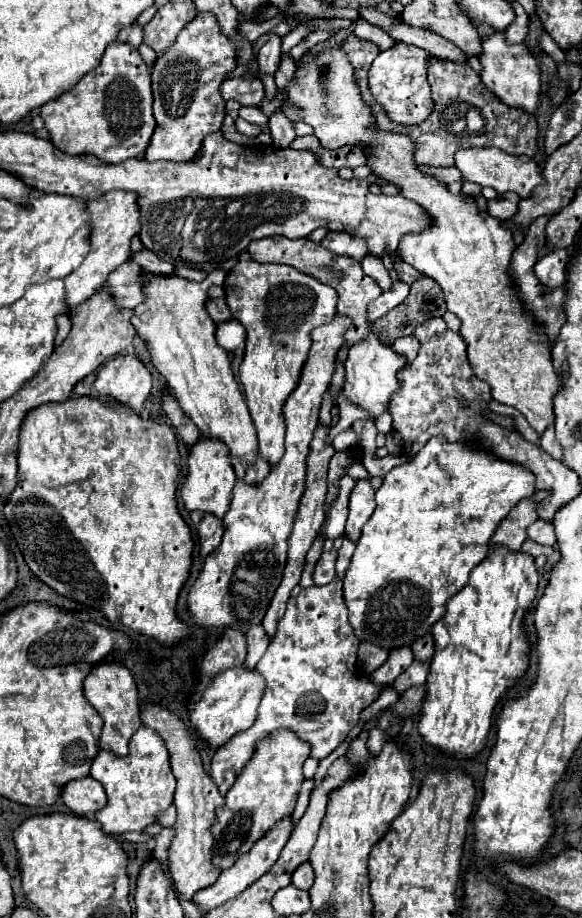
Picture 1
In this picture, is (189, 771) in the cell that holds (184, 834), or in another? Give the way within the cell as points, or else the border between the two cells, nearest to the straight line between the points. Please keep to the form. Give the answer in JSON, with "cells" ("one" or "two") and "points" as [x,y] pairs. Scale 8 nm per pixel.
{"cells":"one","points":[[186,803]]}

